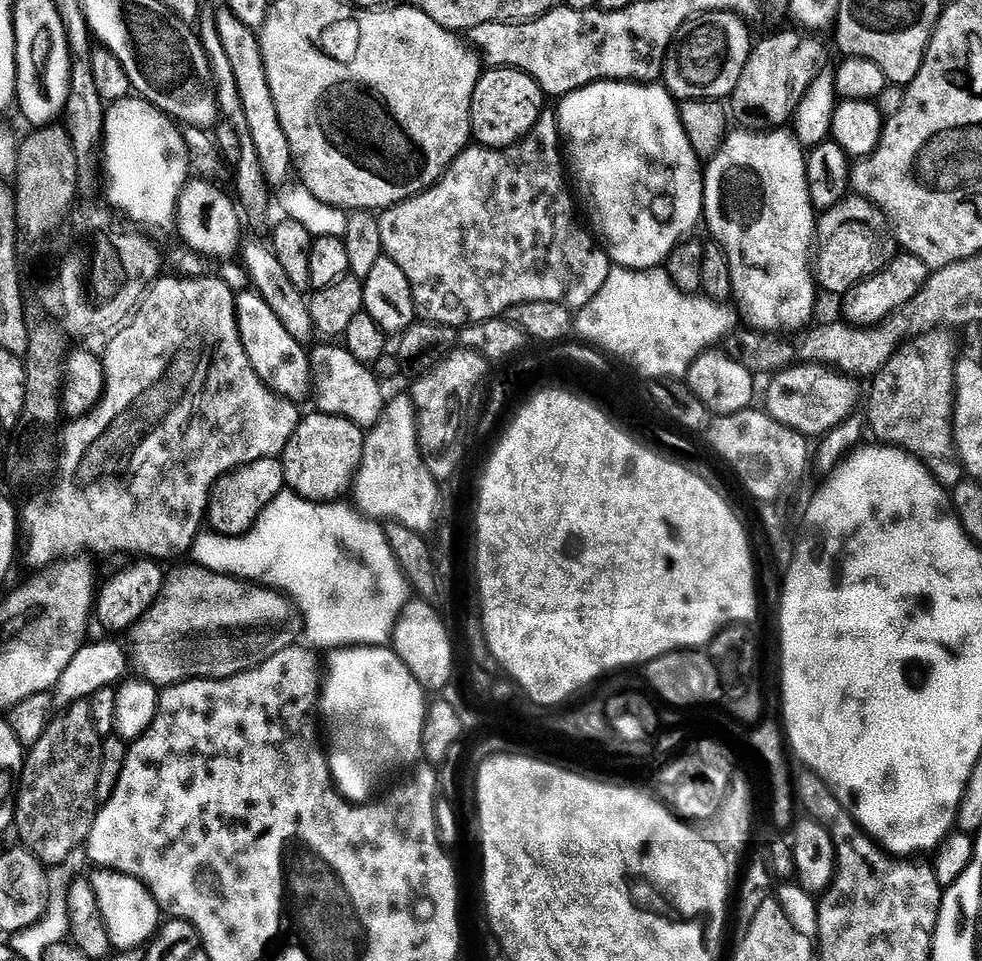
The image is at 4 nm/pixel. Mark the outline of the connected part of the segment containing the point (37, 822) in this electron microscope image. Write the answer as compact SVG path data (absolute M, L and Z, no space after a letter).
M76 700L63 709L64 716L57 715L49 724L46 734L27 753L24 774L18 789L15 831L20 831L19 843L35 853L45 865L64 864L76 851L83 849L96 821L98 801L98 774L102 770L103 739L92 721L92 701Z

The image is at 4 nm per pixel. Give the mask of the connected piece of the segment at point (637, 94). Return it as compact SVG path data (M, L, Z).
M600 80L597 84L588 84L584 88L579 88L578 90L574 90L573 92L569 92L567 96L563 97L559 101L560 108L558 107L558 119L560 122L560 135L562 137L563 143L566 145L566 160L570 165L571 171L574 173L576 171L576 176L580 179L580 192L579 195L583 197L585 196L588 199L588 212L592 215L592 224L591 227L595 229L598 233L600 231L599 239L602 241L603 247L606 249L608 254L608 259L611 261L613 265L620 265L623 268L633 268L633 269L659 269L661 265L667 261L668 256L673 252L674 249L679 247L680 244L684 243L685 240L689 239L693 235L692 232L696 227L701 227L702 217L704 214L704 172L702 171L702 162L699 158L694 154L694 150L690 146L690 138L686 138L686 130L682 130L682 122L680 121L680 110L677 104L677 101L674 99L671 92L668 91L667 88L661 86L656 82L633 82L630 80Z

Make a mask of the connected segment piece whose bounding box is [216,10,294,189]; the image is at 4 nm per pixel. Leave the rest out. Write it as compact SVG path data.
M221 10L216 16L216 36L220 39L220 48L224 51L225 58L228 59L236 92L240 95L244 124L248 127L248 136L252 139L252 148L260 163L259 175L264 176L273 189L280 188L287 182L288 175L291 177L294 172L292 151L290 142L286 142L286 130L282 130L282 122L278 122L278 106L274 106L274 94L270 94L270 78L266 78L259 35L253 28L243 24L233 12Z

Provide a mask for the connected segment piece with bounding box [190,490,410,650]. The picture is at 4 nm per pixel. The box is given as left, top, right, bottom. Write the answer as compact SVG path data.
M291 490L278 494L243 536L218 536L211 530L201 531L190 556L201 568L249 582L264 582L267 576L272 576L271 587L291 599L302 621L303 635L308 635L317 649L387 645L400 611L410 599L404 571L390 550L387 531L379 523L365 518L355 507L347 508L344 502L306 500Z

